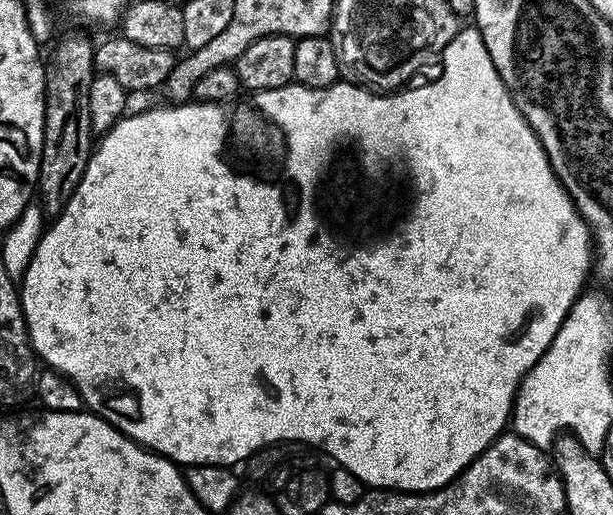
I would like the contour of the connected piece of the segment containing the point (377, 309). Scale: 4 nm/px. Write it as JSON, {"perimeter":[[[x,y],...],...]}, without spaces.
{"perimeter":[[[469,27],[462,33],[454,32],[449,38],[449,45],[443,50],[443,57],[445,66],[434,81],[417,85],[414,89],[405,89],[402,93],[389,93],[386,97],[381,94],[384,92],[362,87],[360,84],[348,85],[345,79],[338,80],[336,85],[326,89],[312,89],[306,85],[290,83],[275,91],[246,96],[246,101],[234,100],[232,104],[212,105],[202,101],[164,103],[158,109],[145,109],[142,113],[130,112],[114,123],[106,133],[100,134],[99,140],[94,144],[93,152],[89,154],[87,171],[83,171],[83,179],[79,179],[75,195],[71,195],[67,207],[63,207],[63,211],[56,214],[48,228],[42,232],[41,241],[35,247],[35,255],[31,255],[31,263],[19,282],[29,341],[33,344],[33,352],[37,354],[40,364],[63,374],[79,391],[82,406],[88,412],[97,414],[137,444],[168,457],[181,467],[237,467],[255,451],[264,449],[267,445],[286,443],[285,441],[306,441],[307,444],[330,453],[340,468],[351,471],[351,475],[355,475],[373,491],[431,493],[455,480],[495,438],[506,432],[513,412],[513,400],[517,398],[521,380],[528,375],[531,367],[535,367],[547,347],[551,347],[551,339],[555,339],[569,308],[577,302],[586,288],[585,280],[591,277],[595,246],[588,225],[554,175],[535,131],[531,131],[527,119],[523,119],[519,107],[515,107],[503,79],[499,79],[499,71],[495,71],[495,63],[491,63],[491,55],[487,55],[487,47],[481,41],[481,32],[476,27]]]}

